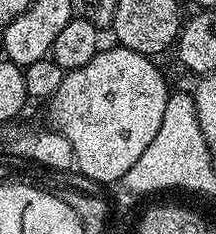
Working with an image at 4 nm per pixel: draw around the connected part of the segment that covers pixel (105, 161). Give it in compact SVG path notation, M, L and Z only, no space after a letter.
M110 46L100 49L89 65L81 65L81 69L66 72L57 93L53 93L46 104L47 119L51 122L48 124L61 132L69 145L73 145L78 174L91 178L98 185L113 185L132 170L133 165L137 165L141 153L145 153L153 137L157 137L169 102L167 79L159 72L155 64L158 62L152 56L142 55L128 47Z

